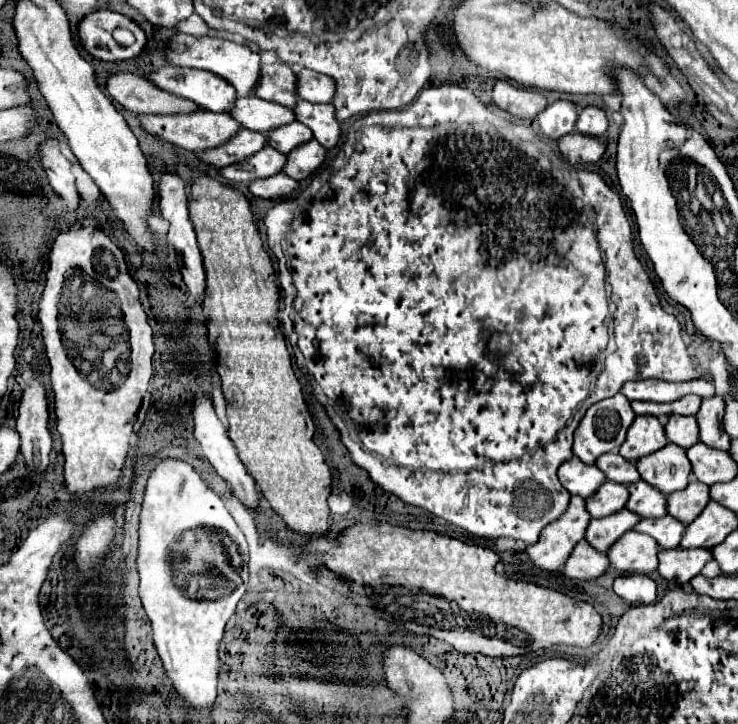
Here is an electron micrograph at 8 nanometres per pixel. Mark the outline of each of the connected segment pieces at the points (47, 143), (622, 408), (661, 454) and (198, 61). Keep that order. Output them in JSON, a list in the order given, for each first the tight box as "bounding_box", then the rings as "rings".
[{"bounding_box":[39,137,79,207],"rings":[[[47,137],[39,143],[39,157],[41,165],[49,177],[51,187],[65,197],[69,207],[75,207],[79,201],[79,193],[75,189],[75,177],[71,173],[69,159],[61,153],[59,141],[55,137]]]},{"bounding_box":[573,393,635,463],"rings":[[[617,393],[609,399],[603,399],[595,405],[591,405],[585,413],[585,417],[581,419],[579,427],[575,429],[575,443],[573,443],[573,453],[583,461],[583,463],[595,463],[595,459],[603,453],[609,451],[619,451],[621,443],[625,441],[625,433],[629,429],[629,425],[633,423],[635,413],[631,409],[631,403],[625,395]]]},{"bounding_box":[637,443,691,495],"rings":[[[673,443],[641,457],[637,461],[637,471],[643,481],[655,485],[663,495],[679,491],[691,481],[691,463],[687,461],[685,449]]]},{"bounding_box":[167,31,261,97],"rings":[[[177,31],[167,45],[167,57],[175,65],[205,69],[205,71],[221,75],[237,89],[239,97],[253,95],[261,77],[261,55],[253,51],[247,43],[235,43],[227,37],[209,37],[209,35],[195,37],[195,35],[185,35]]]}]

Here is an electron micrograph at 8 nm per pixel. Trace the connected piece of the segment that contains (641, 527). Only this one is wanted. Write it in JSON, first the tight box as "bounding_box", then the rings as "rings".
{"bounding_box":[635,515,685,549],"rings":[[[667,515],[661,519],[641,519],[635,531],[651,535],[663,549],[675,549],[679,547],[679,541],[685,533],[685,523]]]}

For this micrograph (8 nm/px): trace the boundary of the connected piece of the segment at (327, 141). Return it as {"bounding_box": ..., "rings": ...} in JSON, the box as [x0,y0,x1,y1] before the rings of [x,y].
{"bounding_box":[293,101,341,149],"rings":[[[299,101],[293,111],[295,111],[297,119],[313,131],[313,137],[325,149],[337,147],[337,143],[341,139],[341,125],[335,117],[333,105],[315,105],[315,103]]]}

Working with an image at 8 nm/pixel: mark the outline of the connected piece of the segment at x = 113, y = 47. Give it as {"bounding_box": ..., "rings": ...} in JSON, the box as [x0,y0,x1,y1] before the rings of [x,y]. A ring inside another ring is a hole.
{"bounding_box":[79,9,147,63],"rings":[[[109,9],[89,13],[79,23],[79,39],[93,57],[97,57],[101,61],[111,61],[111,63],[135,59],[143,53],[143,49],[147,45],[145,31],[133,19],[129,19],[117,11],[109,11]],[[119,27],[129,29],[135,35],[135,43],[131,43],[131,45],[117,43],[113,37],[113,31]]]}

